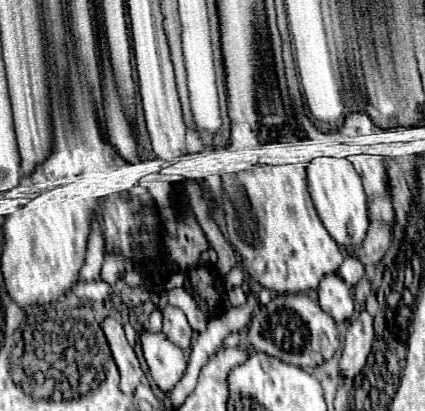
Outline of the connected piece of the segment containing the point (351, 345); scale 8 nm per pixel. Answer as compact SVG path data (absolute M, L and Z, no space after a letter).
M364 311L358 315L358 319L350 323L344 339L344 349L340 357L340 377L346 385L350 385L354 377L364 369L372 341L374 341L372 317Z

